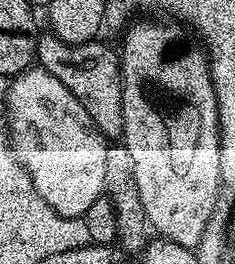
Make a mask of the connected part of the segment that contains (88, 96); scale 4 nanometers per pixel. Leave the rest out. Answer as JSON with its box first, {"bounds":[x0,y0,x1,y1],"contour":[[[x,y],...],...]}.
{"bounds":[35,33,123,141],"contour":[[[51,33],[41,34],[36,40],[35,62],[49,71],[90,113],[94,125],[105,137],[105,140],[116,141],[123,136],[122,121],[122,73],[120,72],[120,56],[117,48],[107,47],[101,41],[70,45]]]}

